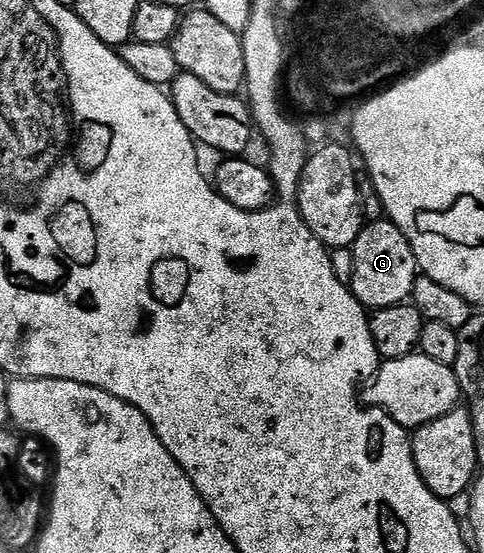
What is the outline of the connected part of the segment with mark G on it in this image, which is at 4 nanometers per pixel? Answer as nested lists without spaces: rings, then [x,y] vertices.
[[[367,221],[352,247],[354,271],[349,287],[354,291],[356,300],[371,311],[409,303],[416,280],[420,277],[412,244],[408,244],[404,232],[400,232],[400,228],[394,222],[381,221]]]

